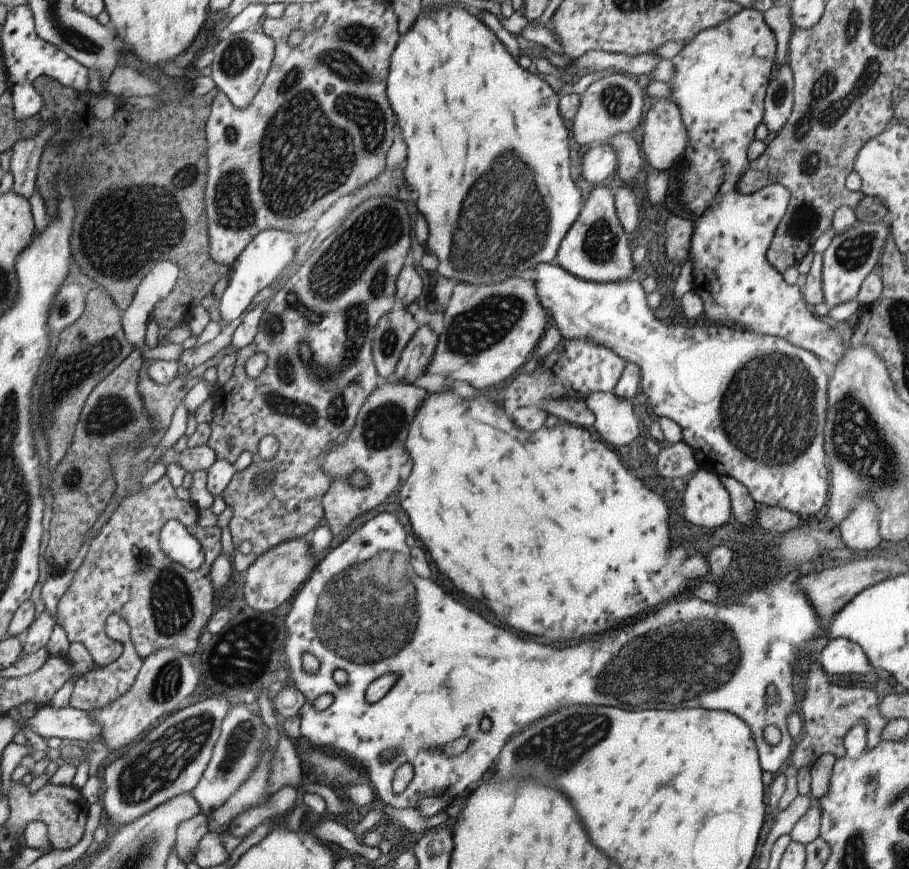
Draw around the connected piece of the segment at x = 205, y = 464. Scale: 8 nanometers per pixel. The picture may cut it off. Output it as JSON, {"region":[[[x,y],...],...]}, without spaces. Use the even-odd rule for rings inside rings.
{"region":[[[200,445],[194,448],[186,448],[180,454],[176,454],[174,449],[168,449],[161,457],[159,463],[167,465],[171,462],[178,463],[183,471],[193,475],[198,471],[207,471],[215,462],[216,455],[208,445]]]}

